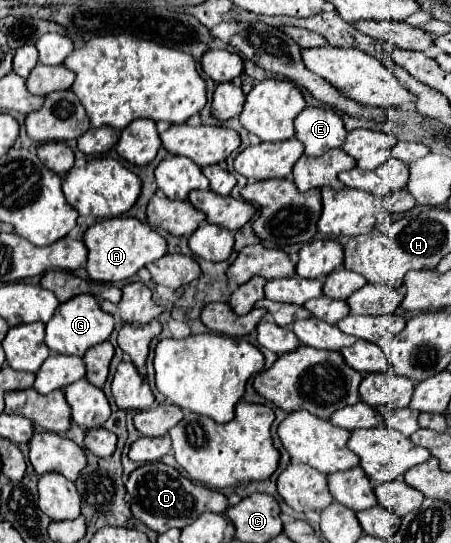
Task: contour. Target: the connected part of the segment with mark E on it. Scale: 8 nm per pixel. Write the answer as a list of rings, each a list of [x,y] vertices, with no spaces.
[[[307,106],[297,118],[295,118],[295,136],[303,142],[305,146],[305,154],[307,156],[323,156],[327,150],[339,148],[347,136],[347,130],[343,126],[343,120],[339,118],[337,112],[333,112],[331,108],[315,108],[315,106]]]

